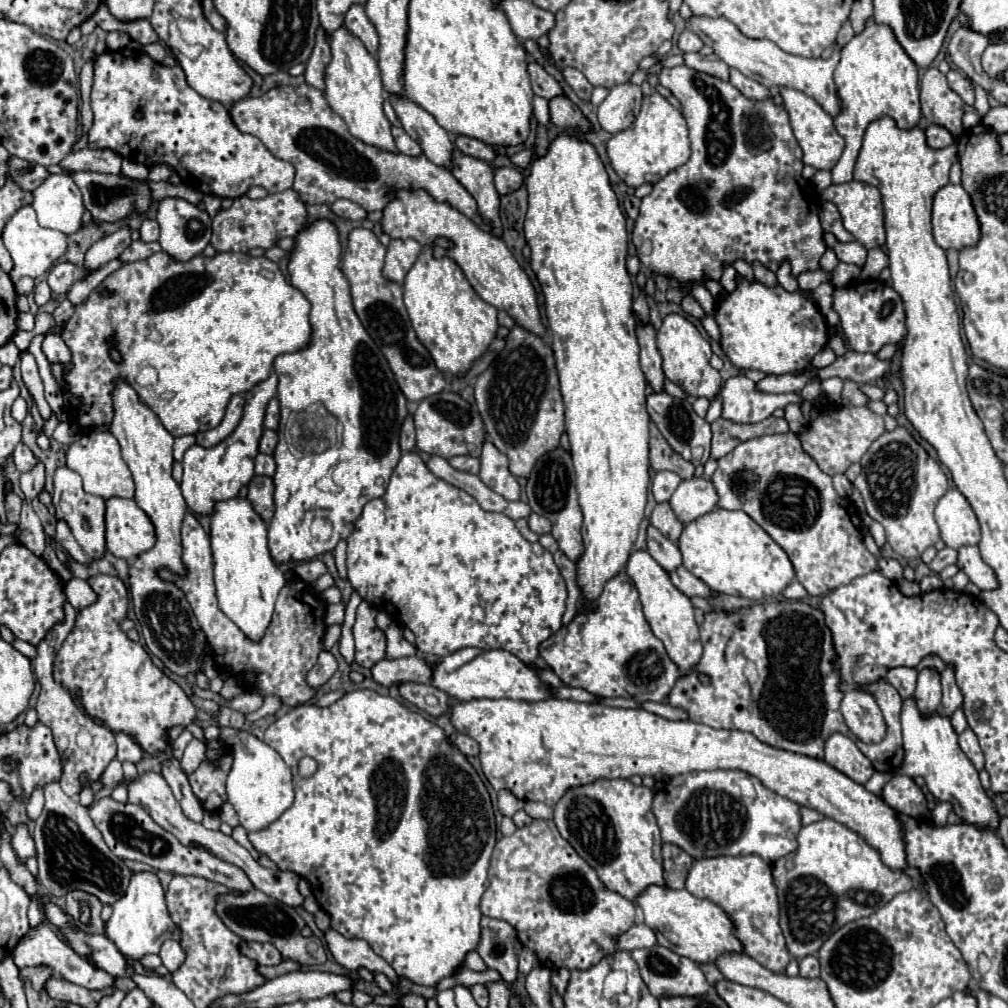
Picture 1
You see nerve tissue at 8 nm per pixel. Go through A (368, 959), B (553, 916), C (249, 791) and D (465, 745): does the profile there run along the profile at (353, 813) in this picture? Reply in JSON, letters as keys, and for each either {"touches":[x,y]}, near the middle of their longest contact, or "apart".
{"A":{"touches":[369,947]},"B":{"touches":[487,876]},"C":{"touches":[292,785]},"D":{"touches":[457,748]}}

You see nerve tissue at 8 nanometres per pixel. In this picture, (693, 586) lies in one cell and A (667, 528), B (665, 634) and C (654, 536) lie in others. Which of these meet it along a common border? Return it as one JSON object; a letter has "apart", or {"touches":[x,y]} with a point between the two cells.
{"A":"apart","B":{"touches":[675,586]},"C":{"touches":[674,569]}}

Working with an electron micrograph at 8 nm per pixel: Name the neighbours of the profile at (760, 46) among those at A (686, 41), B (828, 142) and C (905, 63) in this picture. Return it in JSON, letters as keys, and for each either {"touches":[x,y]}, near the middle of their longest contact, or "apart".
{"A":{"touches":[695,35]},"B":{"touches":[809,97]},"C":{"touches":[833,78]}}

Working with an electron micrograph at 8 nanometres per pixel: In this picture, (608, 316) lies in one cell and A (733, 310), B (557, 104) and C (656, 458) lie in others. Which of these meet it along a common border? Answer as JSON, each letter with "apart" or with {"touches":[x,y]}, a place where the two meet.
{"A":"apart","B":{"touches":[566,130]},"C":{"touches":[649,449]}}

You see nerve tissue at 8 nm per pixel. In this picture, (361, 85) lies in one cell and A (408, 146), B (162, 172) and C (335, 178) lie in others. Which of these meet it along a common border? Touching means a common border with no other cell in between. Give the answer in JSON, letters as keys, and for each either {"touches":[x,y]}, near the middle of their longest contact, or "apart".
{"A":{"touches":[394,140]},"B":"apart","C":{"touches":[349,130]}}

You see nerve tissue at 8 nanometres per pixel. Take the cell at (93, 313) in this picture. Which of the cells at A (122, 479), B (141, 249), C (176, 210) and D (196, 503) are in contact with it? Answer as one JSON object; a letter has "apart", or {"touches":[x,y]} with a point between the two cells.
{"A":{"touches":[96,429]},"B":{"touches":[142,259]},"C":{"touches":[176,259]},"D":{"touches":[259,381]}}

